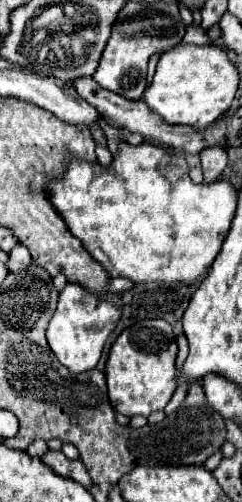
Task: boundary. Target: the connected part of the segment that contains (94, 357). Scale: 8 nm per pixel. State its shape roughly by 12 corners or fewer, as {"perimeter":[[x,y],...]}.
{"perimeter":[[67,283],[47,327],[73,373],[97,365],[121,311]]}

